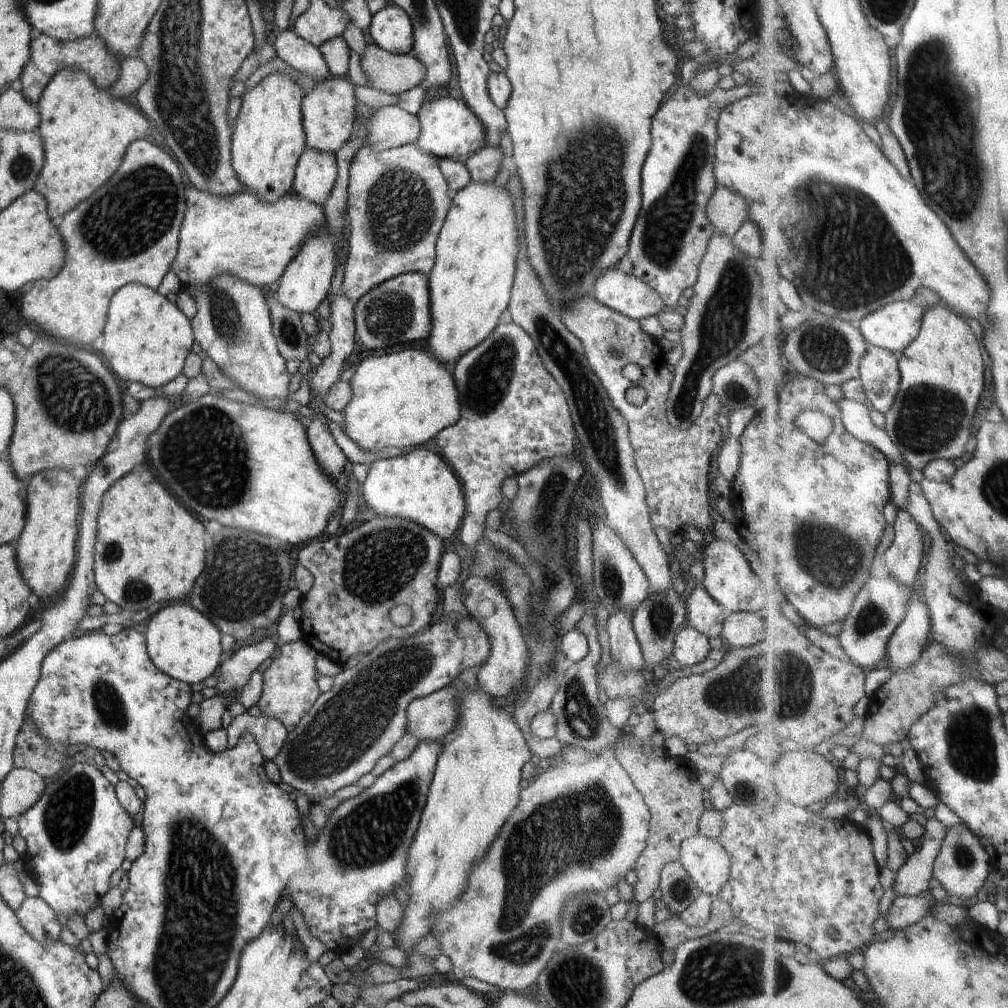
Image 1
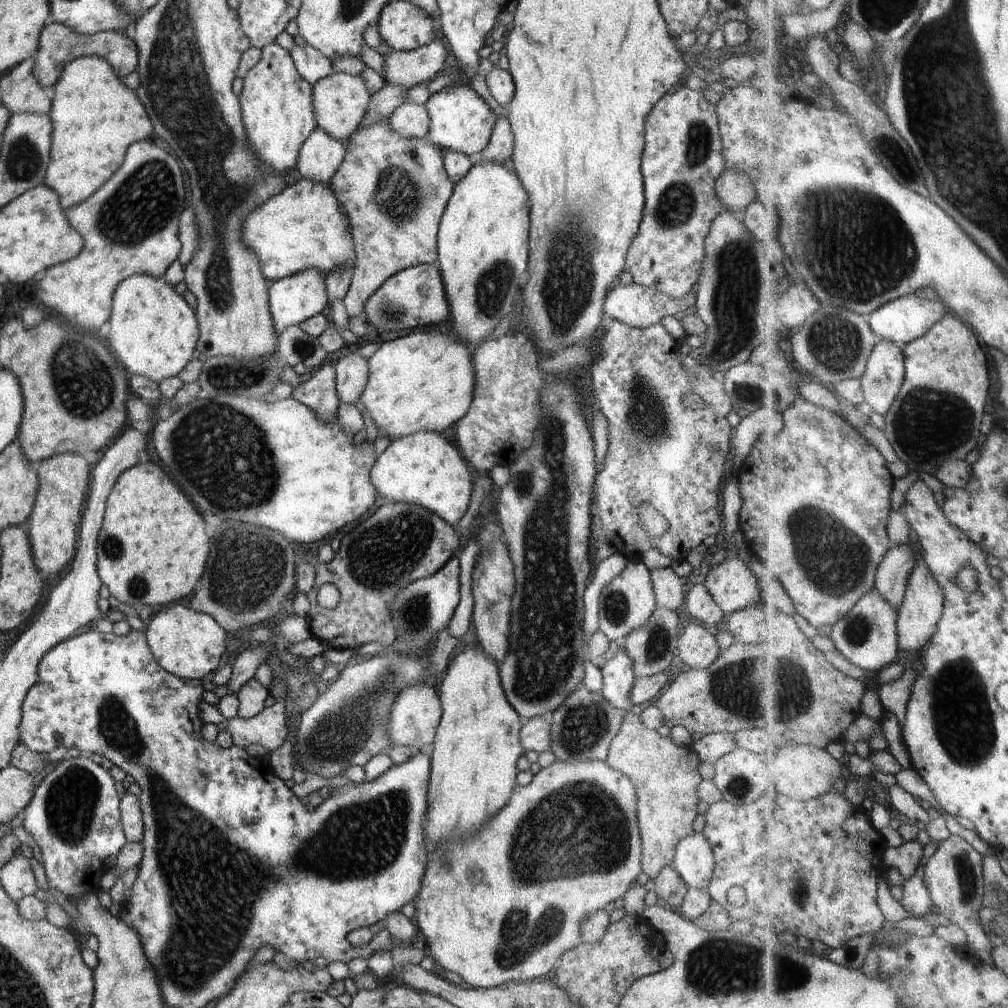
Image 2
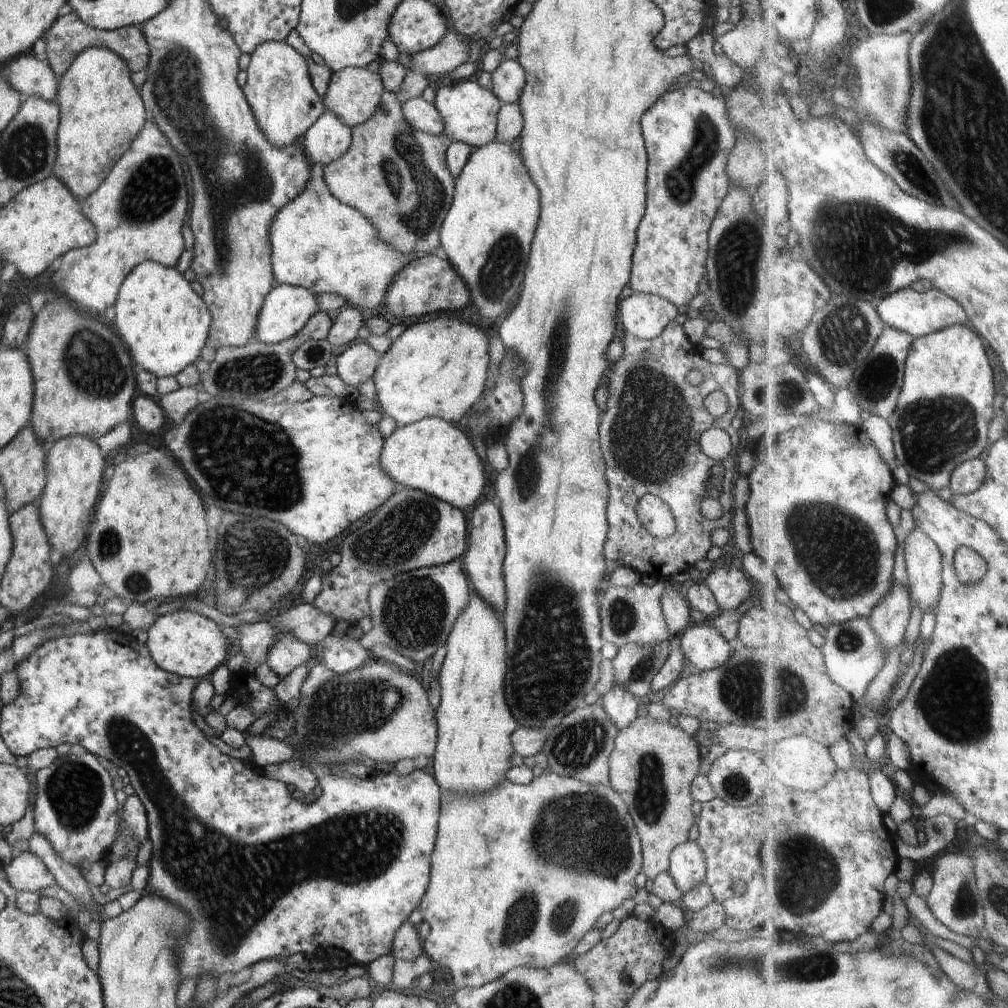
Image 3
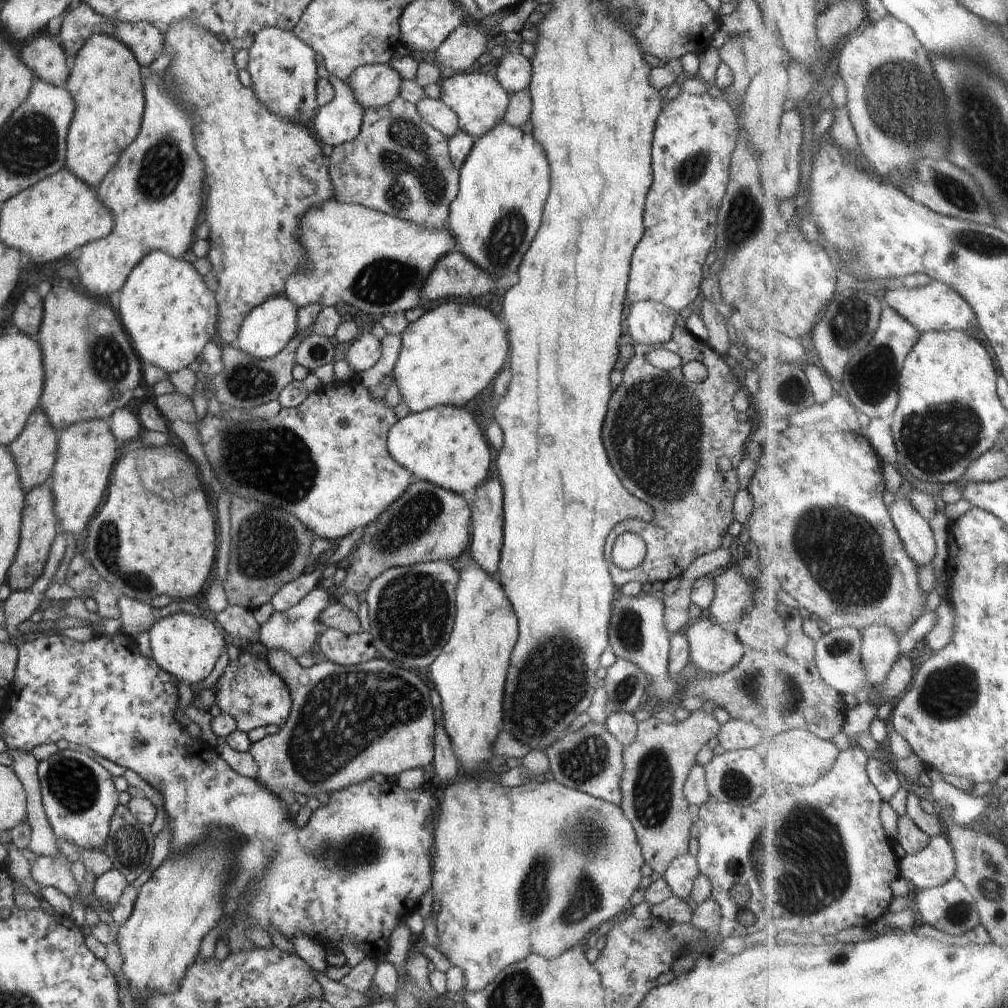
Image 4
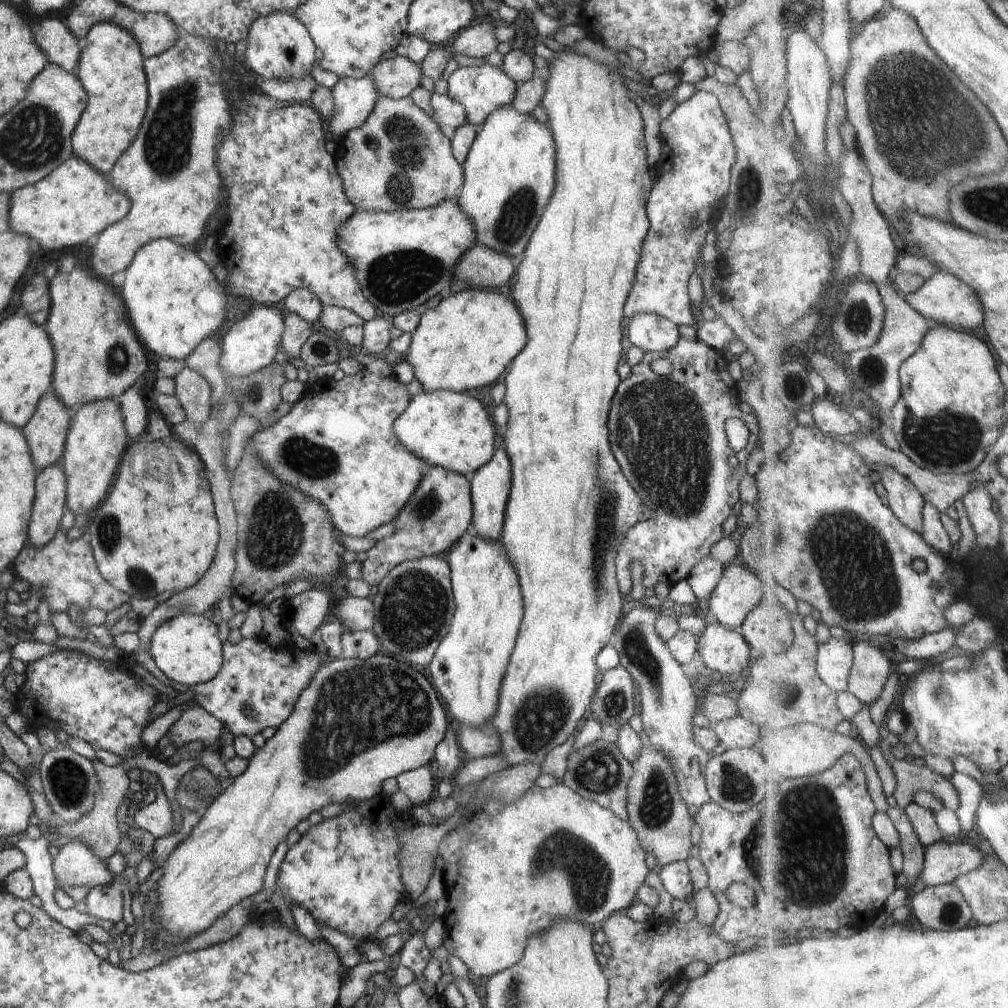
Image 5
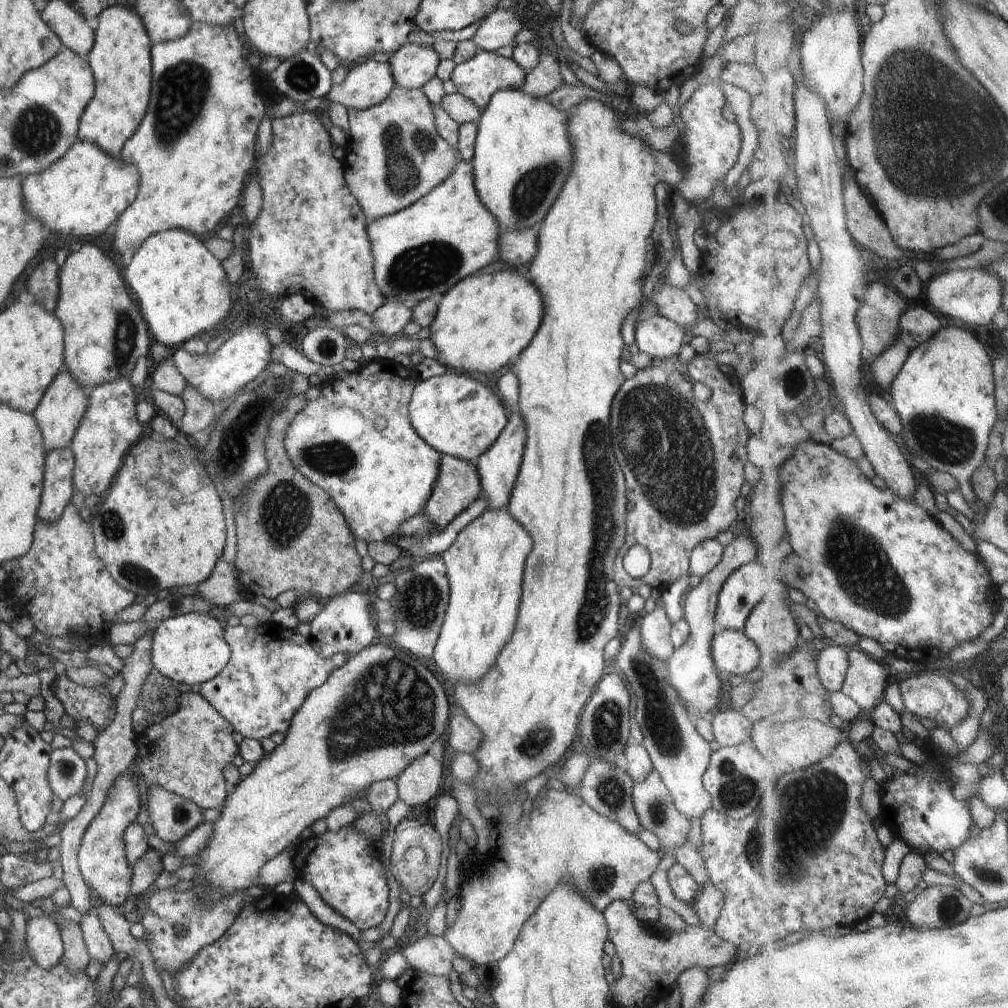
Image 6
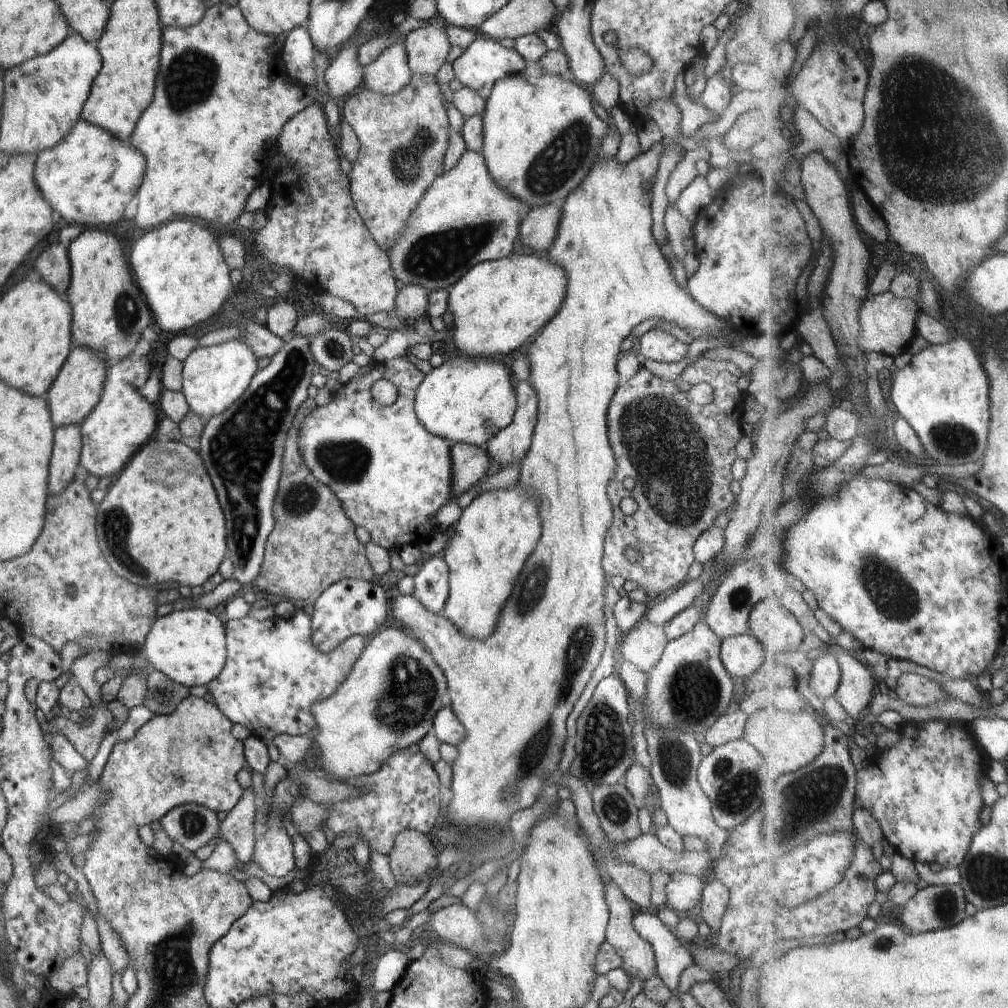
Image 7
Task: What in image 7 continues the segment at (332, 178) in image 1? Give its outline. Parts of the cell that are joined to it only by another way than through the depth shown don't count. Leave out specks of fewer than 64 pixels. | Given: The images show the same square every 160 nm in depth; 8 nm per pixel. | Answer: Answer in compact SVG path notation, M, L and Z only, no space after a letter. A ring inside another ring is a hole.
M396 41L382 50L374 62L363 66L362 83L369 91L391 95L408 85L412 76L404 45Z

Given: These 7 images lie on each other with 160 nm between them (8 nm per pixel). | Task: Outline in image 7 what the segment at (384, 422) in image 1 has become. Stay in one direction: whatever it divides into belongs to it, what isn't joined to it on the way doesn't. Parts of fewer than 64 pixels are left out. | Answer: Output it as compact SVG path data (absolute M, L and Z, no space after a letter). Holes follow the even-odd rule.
M512 252L497 261L473 266L463 278L448 289L452 312L452 340L461 354L468 357L494 357L512 354L532 334L536 334L560 308L566 292L565 270L544 256Z

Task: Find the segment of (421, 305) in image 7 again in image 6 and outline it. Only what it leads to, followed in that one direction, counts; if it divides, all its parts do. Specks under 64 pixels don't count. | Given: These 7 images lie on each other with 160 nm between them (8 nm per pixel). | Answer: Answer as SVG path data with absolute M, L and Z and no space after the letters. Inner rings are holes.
M386 301L373 314L373 322L378 334L392 336L403 332L404 326L411 321L411 310L398 301Z

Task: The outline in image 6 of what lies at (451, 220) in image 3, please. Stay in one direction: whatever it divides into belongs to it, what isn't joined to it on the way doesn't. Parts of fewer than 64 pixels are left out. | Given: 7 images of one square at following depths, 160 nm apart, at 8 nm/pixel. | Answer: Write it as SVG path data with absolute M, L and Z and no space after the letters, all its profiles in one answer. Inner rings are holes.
M503 90L493 94L490 102L481 112L481 117L477 122L477 135L475 138L474 154L471 160L473 166L474 188L478 193L480 202L490 211L490 214L497 220L500 232L523 231L530 227L540 226L541 222L548 214L550 207L557 199L560 189L563 187L565 180L568 178L572 163L573 149L567 135L567 122L569 114L559 112L554 106L547 102L546 97L531 97L524 94L521 90Z

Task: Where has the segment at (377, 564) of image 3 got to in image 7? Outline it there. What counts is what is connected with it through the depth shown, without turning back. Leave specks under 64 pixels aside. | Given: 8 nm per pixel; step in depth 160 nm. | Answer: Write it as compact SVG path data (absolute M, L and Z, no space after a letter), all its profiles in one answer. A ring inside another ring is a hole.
M454 443L450 447L451 458L451 496L458 498L478 480L490 472L490 458L484 447L464 443Z

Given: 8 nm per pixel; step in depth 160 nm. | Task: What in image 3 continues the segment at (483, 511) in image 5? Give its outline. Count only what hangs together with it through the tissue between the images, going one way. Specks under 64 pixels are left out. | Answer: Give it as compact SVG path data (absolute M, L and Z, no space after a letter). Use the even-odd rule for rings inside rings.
M482 501L474 508L470 522L472 522L472 530L470 530L470 544L468 544L468 550L466 550L466 556L464 556L464 568L466 568L466 574L472 582L472 590L498 619L502 619L507 601L503 575L503 562L507 553L507 544L502 515L492 501Z

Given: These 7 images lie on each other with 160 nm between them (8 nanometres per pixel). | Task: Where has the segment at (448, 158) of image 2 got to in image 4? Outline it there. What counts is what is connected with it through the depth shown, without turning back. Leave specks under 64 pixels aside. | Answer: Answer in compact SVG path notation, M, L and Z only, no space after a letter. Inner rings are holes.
M461 73L442 82L439 100L450 106L450 110L454 110L454 114L460 120L459 132L447 140L452 164L460 169L470 154L475 140L484 136L488 130L492 130L498 122L503 122L506 108L510 104L510 94L502 88L502 84L494 76L488 73Z

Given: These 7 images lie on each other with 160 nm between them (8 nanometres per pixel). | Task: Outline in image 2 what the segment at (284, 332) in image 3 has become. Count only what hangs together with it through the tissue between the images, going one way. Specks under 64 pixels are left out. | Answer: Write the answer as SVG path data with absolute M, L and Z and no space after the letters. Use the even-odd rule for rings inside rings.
M304 270L284 278L271 282L269 285L269 310L274 322L276 336L284 332L290 326L299 326L302 322L310 320L314 316L321 314L330 302L326 296L325 278L318 270Z

